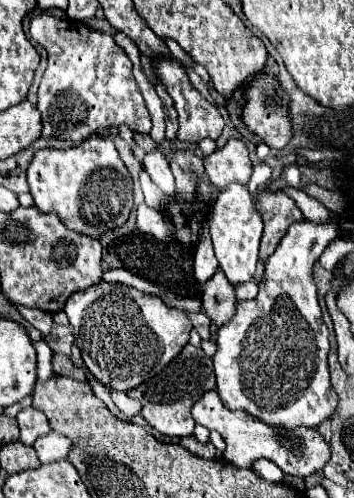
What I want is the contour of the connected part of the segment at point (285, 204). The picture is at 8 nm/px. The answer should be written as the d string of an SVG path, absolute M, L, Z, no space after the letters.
M258 193L254 205L264 221L260 261L266 261L274 253L276 243L284 237L286 227L294 221L302 221L304 217L292 199L288 199L284 193Z

